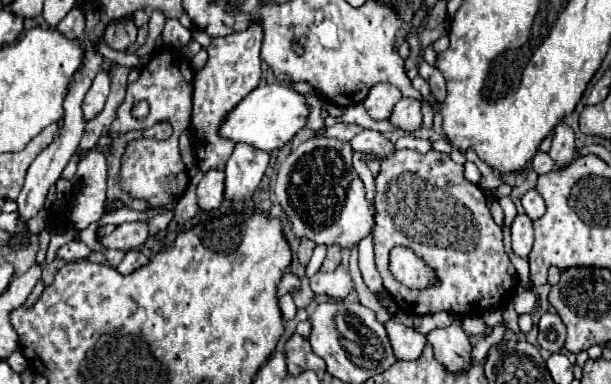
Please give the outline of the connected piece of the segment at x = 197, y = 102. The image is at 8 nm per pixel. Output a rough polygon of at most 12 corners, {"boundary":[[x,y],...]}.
{"boundary":[[262,28],[214,38],[194,78],[198,168],[224,168],[224,114],[260,84]]}

